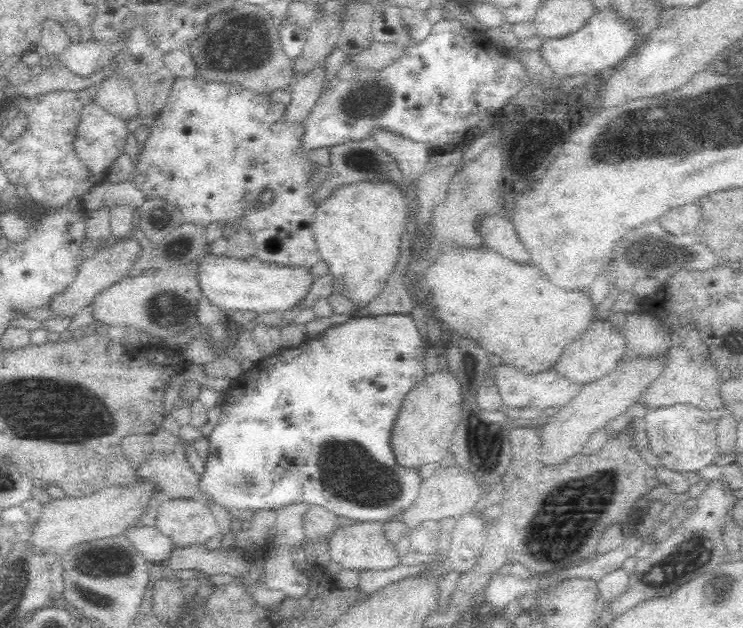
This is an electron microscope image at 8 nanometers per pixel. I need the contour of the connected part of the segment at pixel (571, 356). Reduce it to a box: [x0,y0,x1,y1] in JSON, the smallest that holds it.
[556,320,626,384]

